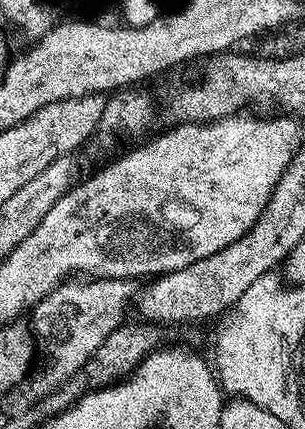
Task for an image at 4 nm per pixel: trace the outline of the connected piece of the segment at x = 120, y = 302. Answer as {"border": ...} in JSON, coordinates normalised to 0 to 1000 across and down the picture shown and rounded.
{"border":[[[289,648],[226,653],[180,667],[98,725],[98,767],[115,804],[161,834],[161,844],[121,860],[66,893],[62,916],[79,916],[82,939],[102,942],[170,918],[207,890],[266,869],[275,851],[321,821],[321,811],[400,758],[407,720],[423,720],[439,695],[436,660],[413,648]]]}

